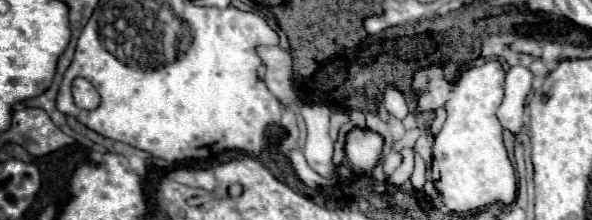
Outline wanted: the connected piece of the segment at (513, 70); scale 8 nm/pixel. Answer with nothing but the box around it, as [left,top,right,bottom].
[497,65,533,133]

